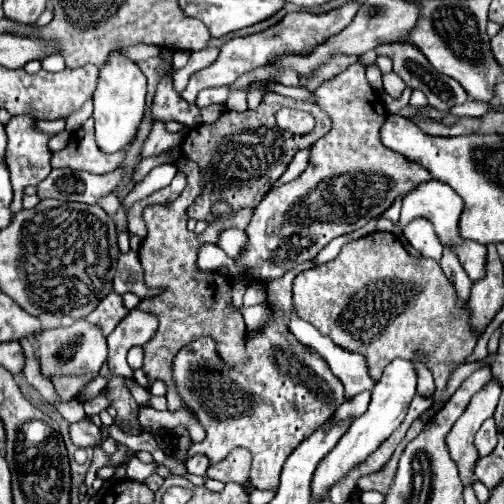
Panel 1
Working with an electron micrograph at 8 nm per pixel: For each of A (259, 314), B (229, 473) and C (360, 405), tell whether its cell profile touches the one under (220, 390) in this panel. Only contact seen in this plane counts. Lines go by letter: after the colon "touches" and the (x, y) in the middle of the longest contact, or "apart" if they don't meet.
A: touches (266, 320)
B: touches (243, 448)
C: touches (337, 409)

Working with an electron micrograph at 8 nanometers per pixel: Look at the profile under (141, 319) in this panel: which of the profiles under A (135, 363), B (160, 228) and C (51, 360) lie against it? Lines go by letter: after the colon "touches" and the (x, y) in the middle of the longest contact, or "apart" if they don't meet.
A: touches (126, 356)
B: touches (156, 328)
C: touches (107, 348)

